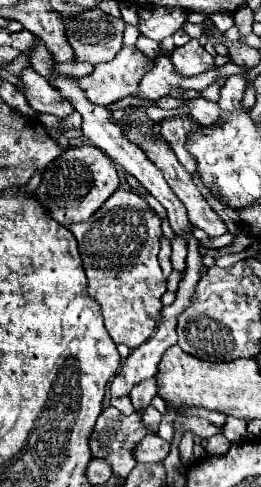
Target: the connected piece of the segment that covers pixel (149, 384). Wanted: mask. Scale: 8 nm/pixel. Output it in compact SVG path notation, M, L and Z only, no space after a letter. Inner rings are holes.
M147 380L147 382L139 382L139 386L135 386L135 390L131 390L131 402L133 408L137 412L137 416L143 416L145 408L151 404L153 396L155 396L155 380Z

